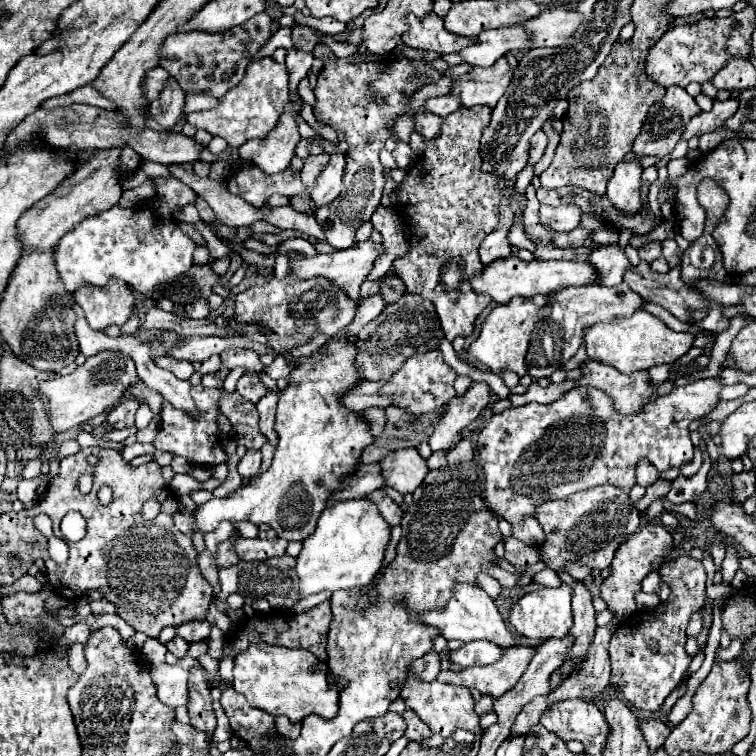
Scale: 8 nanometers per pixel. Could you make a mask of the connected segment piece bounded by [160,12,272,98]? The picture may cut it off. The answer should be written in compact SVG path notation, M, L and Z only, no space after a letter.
M260 12L248 22L236 28L228 28L224 32L204 32L204 30L178 32L164 42L160 66L164 66L166 72L178 80L180 88L186 94L202 92L214 98L222 98L230 88L234 88L242 80L246 66L252 62L256 52L270 40L272 36L270 26L272 18L266 12Z

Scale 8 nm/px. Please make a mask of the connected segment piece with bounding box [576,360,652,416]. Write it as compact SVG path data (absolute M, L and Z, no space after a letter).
M586 360L580 370L582 378L576 386L596 386L604 390L622 416L636 414L652 396L652 380L644 370L640 372L640 382L632 382L632 376L622 374L612 366L604 366L598 360Z

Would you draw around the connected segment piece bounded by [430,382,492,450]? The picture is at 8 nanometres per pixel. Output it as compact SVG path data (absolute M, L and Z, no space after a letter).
M472 382L472 386L464 392L464 396L454 396L448 402L448 410L430 438L430 448L432 450L450 448L458 438L458 434L470 422L474 422L480 416L480 412L490 404L490 396L492 390L486 382Z

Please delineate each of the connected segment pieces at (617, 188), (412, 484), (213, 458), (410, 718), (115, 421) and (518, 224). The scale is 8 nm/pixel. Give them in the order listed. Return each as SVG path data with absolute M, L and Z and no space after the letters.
M632 156L632 160L622 160L616 164L614 174L608 182L606 196L608 200L624 210L624 212L638 212L640 210L640 176L642 176L642 166L640 166L642 156Z
M404 448L388 454L382 462L382 474L390 488L400 494L412 494L428 474L426 460L420 458L416 448Z
M196 386L192 388L192 398L196 402L196 408L202 412L202 416L192 418L186 412L176 410L172 404L164 402L162 404L162 424L160 424L160 432L154 438L154 448L158 450L166 450L172 452L176 456L184 456L188 462L192 464L200 464L200 466L218 466L222 462L226 462L226 454L218 444L218 426L216 426L216 416L218 416L218 398L220 398L220 390L218 388L204 388L204 386Z
M406 710L404 714L404 720L406 720L406 732L404 736L412 742L418 742L418 740L424 740L424 738L430 738L432 736L432 730L416 716L416 712L412 710Z
M132 398L124 400L116 408L110 410L106 422L110 422L114 428L128 428L134 424L134 414L136 414L138 406L140 406L138 400L132 400Z
M518 213L516 215L515 223L511 227L512 230L510 230L508 233L508 241L510 242L511 246L519 249L526 249L533 253L536 249L536 246L526 236L522 222L523 215L522 213Z

